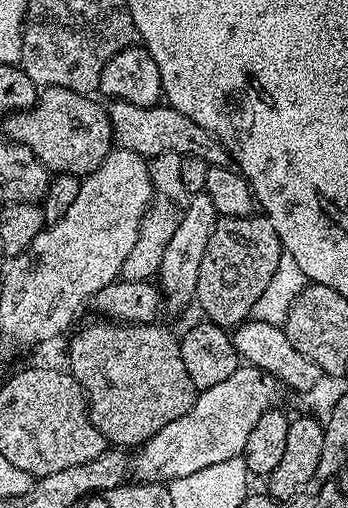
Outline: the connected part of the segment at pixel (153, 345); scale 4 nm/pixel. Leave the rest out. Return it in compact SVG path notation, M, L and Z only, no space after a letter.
M99 323L103 324L91 324L72 338L69 371L86 392L91 420L102 436L112 445L135 450L169 422L176 421L188 412L194 406L197 390L193 386L193 378L189 378L189 370L185 370L185 361L181 359L180 337L162 328L162 323Z

